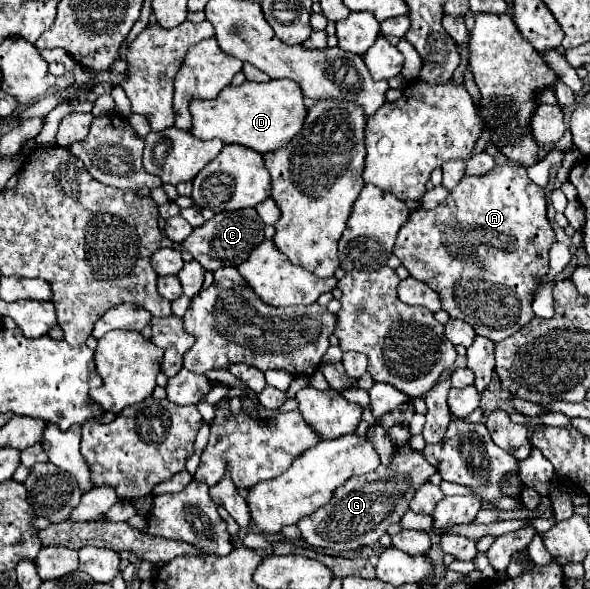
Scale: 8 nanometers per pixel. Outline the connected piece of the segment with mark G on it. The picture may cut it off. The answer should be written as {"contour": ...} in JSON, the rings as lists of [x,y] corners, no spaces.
{"contour":[[[409,441],[393,447],[391,465],[379,465],[375,471],[365,477],[351,477],[343,489],[337,489],[335,499],[329,505],[321,507],[317,513],[301,519],[297,527],[301,529],[303,539],[311,547],[333,549],[335,553],[359,549],[373,545],[387,531],[391,523],[397,523],[403,513],[409,509],[409,501],[415,491],[437,473],[437,467],[429,463],[421,451],[415,451]]]}

